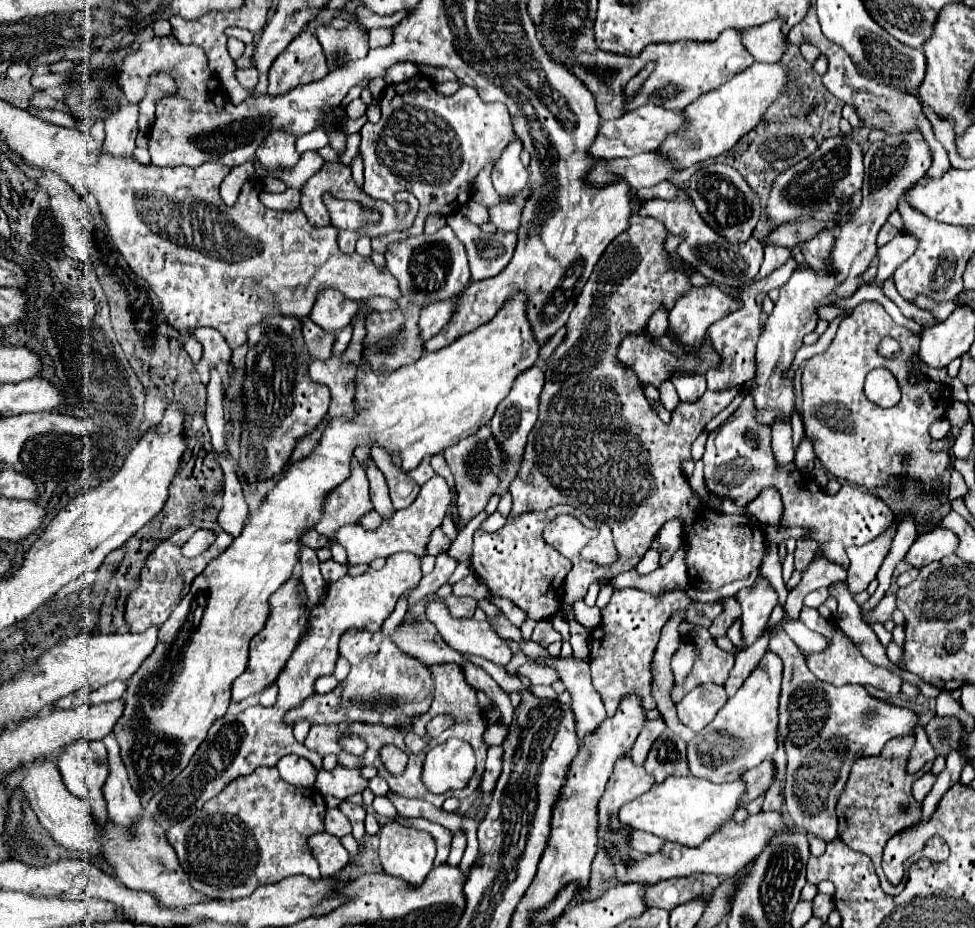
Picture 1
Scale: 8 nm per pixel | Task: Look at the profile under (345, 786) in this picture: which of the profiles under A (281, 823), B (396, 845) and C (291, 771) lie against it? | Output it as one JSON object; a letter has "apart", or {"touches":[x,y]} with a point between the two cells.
{"A":{"touches":[319,791]},"B":"apart","C":{"touches":[315,778]}}

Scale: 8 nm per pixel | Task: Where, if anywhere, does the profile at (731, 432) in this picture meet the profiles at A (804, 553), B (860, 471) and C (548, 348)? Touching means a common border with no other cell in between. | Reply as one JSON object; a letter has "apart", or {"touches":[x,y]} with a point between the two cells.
{"A":{"touches":[814,540]},"B":{"touches":[859,487]},"C":"apart"}

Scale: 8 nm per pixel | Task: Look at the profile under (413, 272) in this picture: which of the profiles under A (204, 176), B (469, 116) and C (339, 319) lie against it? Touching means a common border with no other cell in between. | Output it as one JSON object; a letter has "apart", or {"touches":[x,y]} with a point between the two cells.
{"A":{"touches":[396,279]},"B":{"touches":[398,240]},"C":"apart"}

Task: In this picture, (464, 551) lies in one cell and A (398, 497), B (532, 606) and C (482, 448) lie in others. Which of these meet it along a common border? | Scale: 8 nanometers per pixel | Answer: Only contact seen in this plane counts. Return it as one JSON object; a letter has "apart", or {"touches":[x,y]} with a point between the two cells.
{"A":"apart","B":{"touches":[472,543]},"C":{"touches":[472,518]}}

